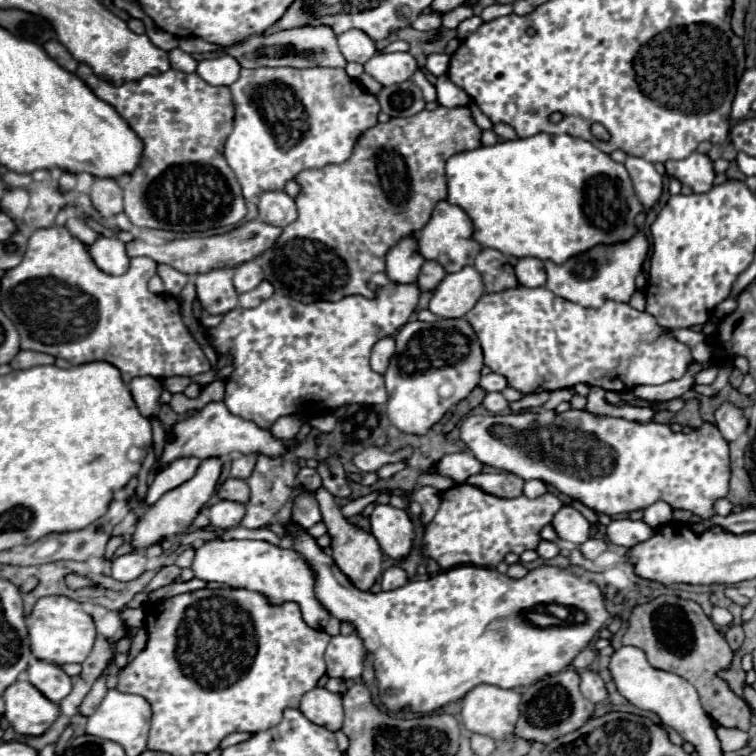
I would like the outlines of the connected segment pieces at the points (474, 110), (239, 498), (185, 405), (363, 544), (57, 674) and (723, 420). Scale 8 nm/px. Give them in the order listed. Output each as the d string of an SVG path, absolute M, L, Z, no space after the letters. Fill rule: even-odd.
M475 102L469 106L469 110L471 110L471 114L473 114L475 124L477 124L481 130L491 130L491 128L493 128L493 122L479 110L479 106L477 106Z
M227 478L227 480L219 486L217 496L219 496L221 500L235 500L235 502L247 504L247 502L249 502L249 486L247 486L245 480Z
M175 394L175 396L171 398L169 406L171 406L177 414L185 414L185 412L189 412L189 410L199 410L199 408L193 408L193 406L195 406L193 400L187 398L185 394Z
M323 486L315 492L315 498L319 502L319 508L321 508L321 514L323 514L323 522L327 524L327 532L329 536L333 538L331 542L331 548L333 548L333 560L335 564L341 568L341 572L359 588L359 590L371 590L371 586L375 584L375 580L379 578L381 574L381 558L383 558L383 552L377 544L377 540L369 534L369 532L363 532L359 530L357 526L349 524L339 506L335 504L333 500L333 494L323 490Z
M35 660L29 664L27 680L55 704L71 692L71 678L63 672L63 668L45 660Z
M723 402L715 412L715 424L721 430L723 438L735 442L747 430L747 418L741 408L731 402Z

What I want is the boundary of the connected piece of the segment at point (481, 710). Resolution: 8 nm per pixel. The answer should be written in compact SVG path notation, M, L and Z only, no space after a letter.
M481 684L463 698L461 718L469 732L485 734L493 740L505 740L515 730L519 718L521 694Z

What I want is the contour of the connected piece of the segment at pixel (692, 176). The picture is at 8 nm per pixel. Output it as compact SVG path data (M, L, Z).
M693 152L685 160L665 162L665 168L669 176L679 178L679 182L695 190L695 194L703 194L713 188L715 170L713 170L713 160L707 154Z

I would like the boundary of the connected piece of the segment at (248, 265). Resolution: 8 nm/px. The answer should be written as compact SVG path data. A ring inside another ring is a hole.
M245 262L245 264L241 264L239 268L235 268L233 284L235 284L235 290L237 290L239 294L253 290L261 280L263 280L263 270L261 270L261 266L255 264L255 262Z

